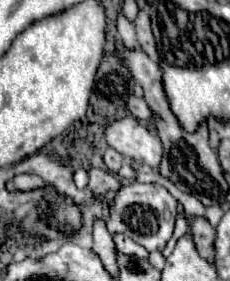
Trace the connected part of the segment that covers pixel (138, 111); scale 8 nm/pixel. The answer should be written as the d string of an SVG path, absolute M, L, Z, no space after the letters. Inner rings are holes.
M131 96L131 98L127 100L127 108L129 108L129 112L131 112L135 118L139 118L139 120L151 120L151 116L153 116L151 108L147 106L147 102L145 102L143 98L137 98L137 96Z

